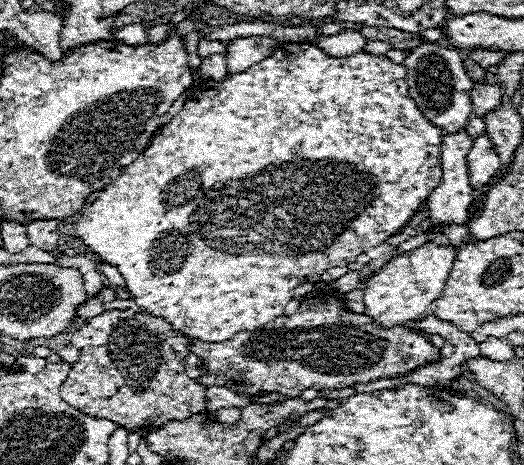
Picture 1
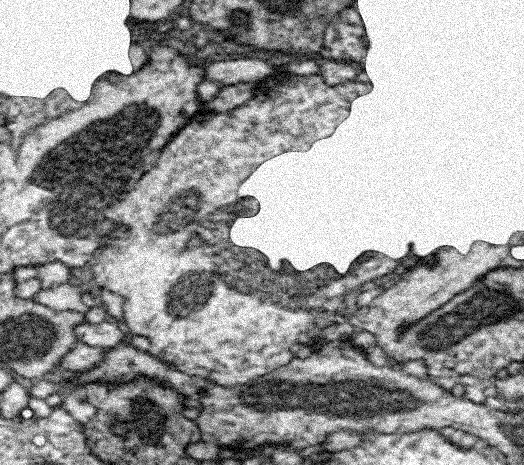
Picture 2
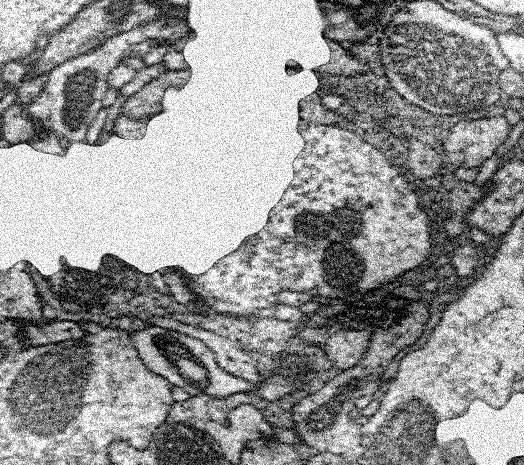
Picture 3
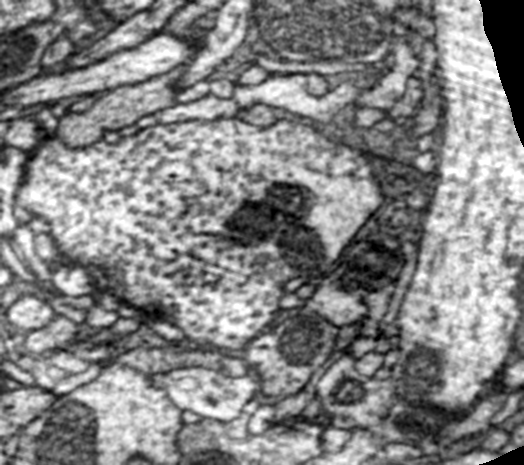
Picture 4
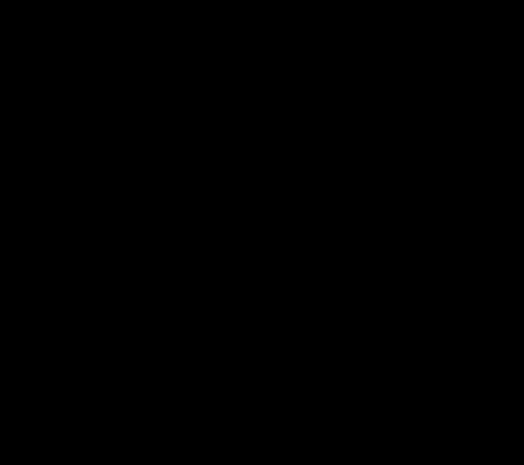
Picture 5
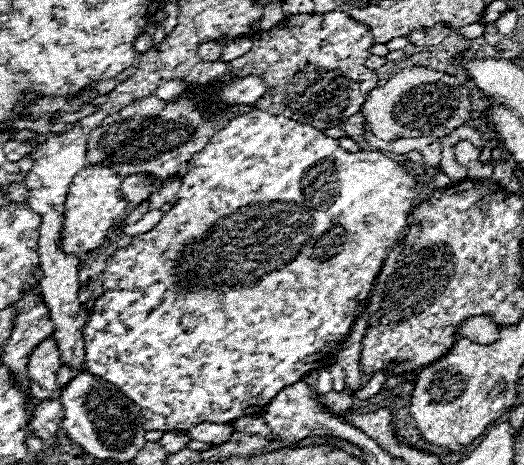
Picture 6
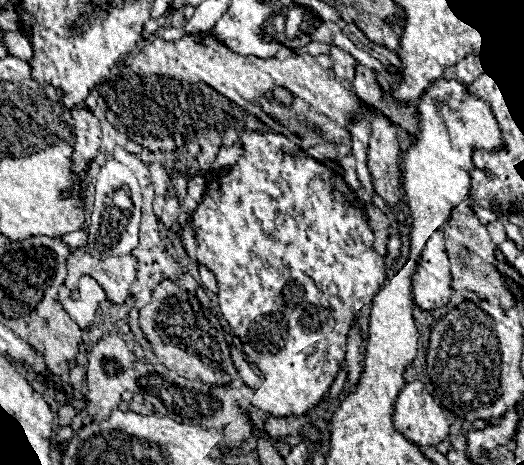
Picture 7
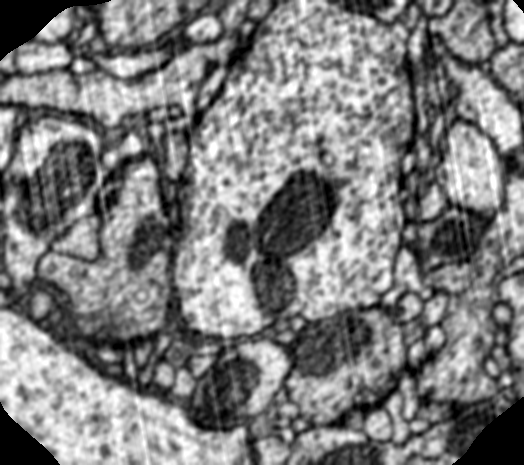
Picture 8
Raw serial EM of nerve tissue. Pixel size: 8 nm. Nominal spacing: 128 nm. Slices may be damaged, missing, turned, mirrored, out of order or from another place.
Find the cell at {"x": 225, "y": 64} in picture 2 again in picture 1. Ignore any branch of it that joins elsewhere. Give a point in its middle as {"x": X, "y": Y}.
{"x": 205, "y": 48}

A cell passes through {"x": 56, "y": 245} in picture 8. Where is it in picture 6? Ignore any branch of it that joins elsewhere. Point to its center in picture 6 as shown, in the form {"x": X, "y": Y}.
{"x": 481, "y": 329}

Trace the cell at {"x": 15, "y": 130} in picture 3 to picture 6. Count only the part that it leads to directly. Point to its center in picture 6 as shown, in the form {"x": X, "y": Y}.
{"x": 108, "y": 425}

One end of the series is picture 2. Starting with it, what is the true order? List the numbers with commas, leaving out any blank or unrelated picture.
2, 1, 6, 8, 4, 3, 7

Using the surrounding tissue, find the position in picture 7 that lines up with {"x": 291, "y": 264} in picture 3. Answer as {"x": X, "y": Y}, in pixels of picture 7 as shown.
{"x": 244, "y": 285}

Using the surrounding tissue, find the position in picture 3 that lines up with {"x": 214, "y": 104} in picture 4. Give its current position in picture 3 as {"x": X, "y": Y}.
{"x": 305, "y": 106}

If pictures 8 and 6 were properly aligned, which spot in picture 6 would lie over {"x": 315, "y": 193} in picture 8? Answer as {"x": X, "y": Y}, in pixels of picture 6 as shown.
{"x": 243, "y": 241}

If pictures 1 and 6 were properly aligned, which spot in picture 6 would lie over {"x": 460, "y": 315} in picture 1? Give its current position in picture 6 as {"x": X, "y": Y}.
{"x": 21, "y": 212}

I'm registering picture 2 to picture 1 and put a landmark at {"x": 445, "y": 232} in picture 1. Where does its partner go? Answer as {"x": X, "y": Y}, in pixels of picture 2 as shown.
{"x": 429, "y": 273}

